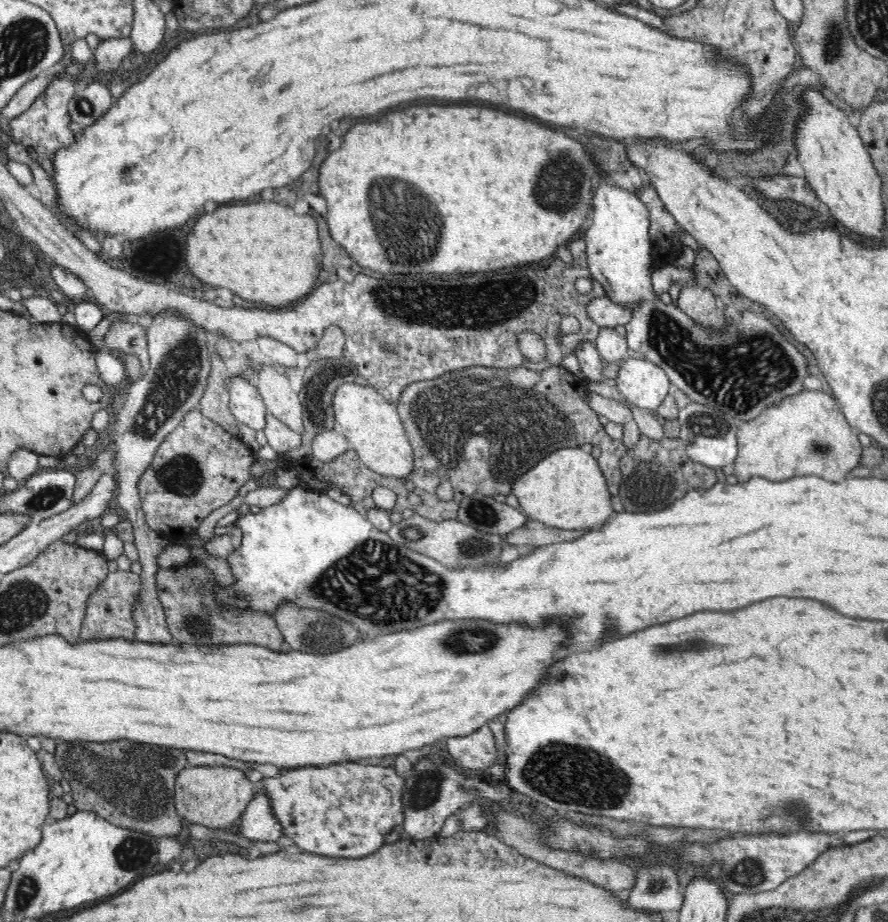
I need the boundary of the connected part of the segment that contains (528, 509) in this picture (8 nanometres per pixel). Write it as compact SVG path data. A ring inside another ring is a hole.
M562 448L548 458L542 458L534 468L512 482L512 492L520 500L528 520L560 530L600 530L616 514L612 494L596 456L588 456L580 448Z

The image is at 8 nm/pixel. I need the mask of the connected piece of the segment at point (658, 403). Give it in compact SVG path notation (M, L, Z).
M628 358L628 362L624 362L620 370L618 390L622 392L626 402L634 404L634 408L658 414L658 408L662 408L670 394L674 394L676 390L660 366L642 362L642 358Z

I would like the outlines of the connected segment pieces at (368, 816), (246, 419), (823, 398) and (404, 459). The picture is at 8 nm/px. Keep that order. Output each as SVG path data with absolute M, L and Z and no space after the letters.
M342 762L342 768L306 768L292 770L282 780L272 780L266 784L270 790L270 808L274 808L276 820L284 828L284 834L292 838L304 852L316 856L334 856L334 858L364 858L372 856L386 844L388 838L394 838L394 828L404 824L402 810L402 788L404 780L396 776L396 770L382 766L364 766L364 762Z
M234 376L230 378L232 384L232 404L230 404L230 412L232 416L240 422L246 424L248 428L252 428L254 432L266 432L268 426L268 408L264 404L264 396L260 396L260 392L244 378Z
M806 390L766 408L754 420L740 422L736 440L738 456L734 462L734 476L740 484L748 482L752 476L770 482L786 482L796 476L818 476L828 482L840 482L860 466L858 462L864 454L858 434L854 434L854 428L850 428L848 418L834 398L824 392Z
M340 384L334 400L334 418L336 428L348 438L350 448L358 454L358 460L372 472L386 478L392 476L396 480L406 480L414 474L414 450L398 416L398 406L388 404L376 388Z

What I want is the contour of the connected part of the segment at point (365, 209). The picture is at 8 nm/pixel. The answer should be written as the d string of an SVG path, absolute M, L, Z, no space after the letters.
M412 106L396 110L378 122L356 124L352 132L346 134L340 152L332 152L320 172L320 188L328 202L328 224L334 240L344 244L352 262L358 262L366 272L376 270L382 274L456 274L456 272L498 272L504 268L516 268L524 264L554 260L558 248L568 246L576 234L580 234L584 222L592 214L592 180L594 170L586 150L562 132L548 130L532 120L522 120L496 110L484 110L476 106Z

